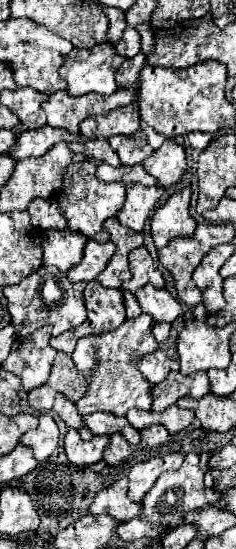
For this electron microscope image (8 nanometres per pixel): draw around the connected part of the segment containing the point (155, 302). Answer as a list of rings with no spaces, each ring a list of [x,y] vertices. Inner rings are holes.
[[[146,285],[136,291],[136,299],[142,311],[154,319],[154,323],[172,323],[182,313],[180,303],[166,289]]]

